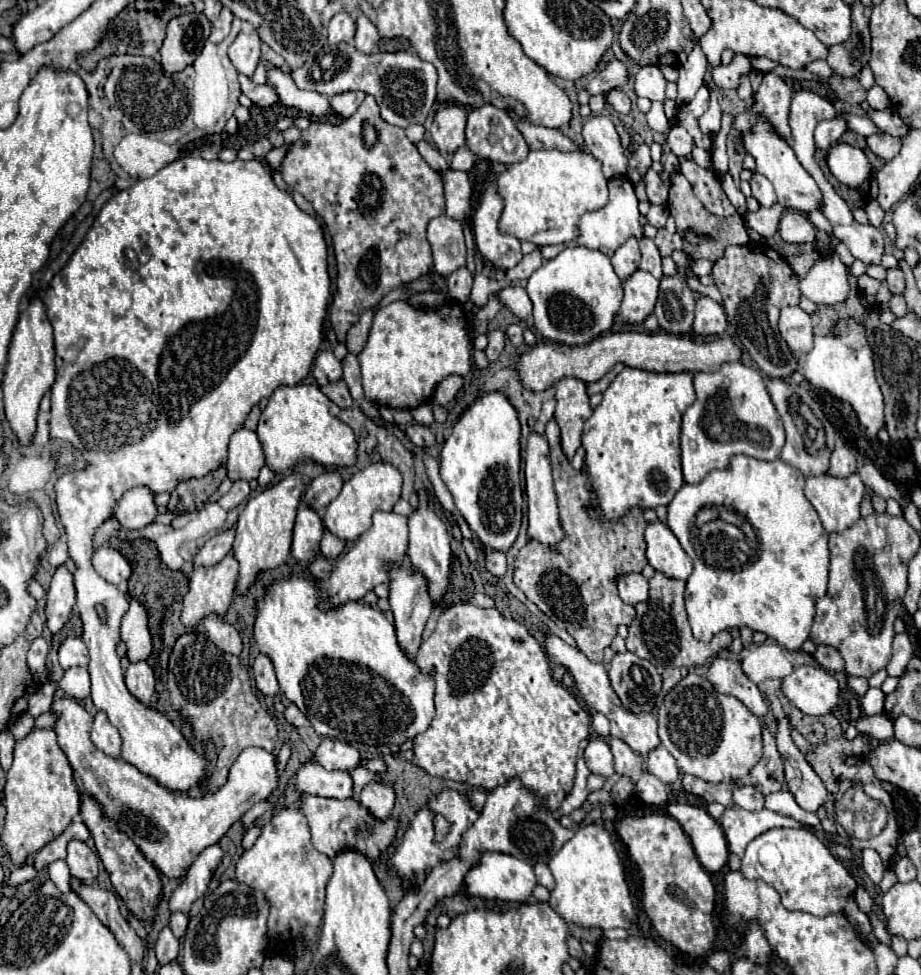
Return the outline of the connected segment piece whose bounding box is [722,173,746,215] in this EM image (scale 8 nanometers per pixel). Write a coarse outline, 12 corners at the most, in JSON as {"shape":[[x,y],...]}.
{"shape":[[730,173],[722,177],[724,193],[740,215],[746,213],[746,197],[734,185]]}

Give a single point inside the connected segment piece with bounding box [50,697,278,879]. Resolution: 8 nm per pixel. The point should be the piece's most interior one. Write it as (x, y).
(171, 829)

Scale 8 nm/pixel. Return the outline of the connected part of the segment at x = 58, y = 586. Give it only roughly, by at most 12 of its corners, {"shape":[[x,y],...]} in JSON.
{"shape":[[60,565],[46,593],[46,623],[52,633],[72,613],[72,573]]}

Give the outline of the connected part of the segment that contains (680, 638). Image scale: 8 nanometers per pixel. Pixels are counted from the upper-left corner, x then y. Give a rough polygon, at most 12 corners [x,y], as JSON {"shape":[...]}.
{"shape":[[650,579],[648,611],[626,637],[628,651],[658,669],[702,667],[728,649],[692,637],[684,581]]}

